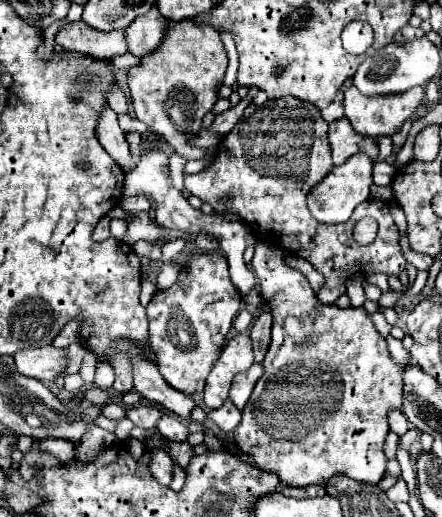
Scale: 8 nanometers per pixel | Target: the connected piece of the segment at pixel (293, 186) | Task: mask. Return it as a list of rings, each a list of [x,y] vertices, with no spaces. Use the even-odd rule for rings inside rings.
[[[282,97],[272,99],[262,107],[250,105],[244,111],[244,117],[234,125],[234,131],[222,139],[214,163],[202,173],[186,175],[184,187],[208,203],[216,213],[232,213],[242,219],[252,227],[258,239],[264,239],[264,243],[308,259],[326,277],[324,287],[318,291],[318,299],[322,303],[332,303],[344,295],[348,277],[366,273],[398,277],[406,271],[406,259],[400,249],[398,227],[388,211],[382,213],[380,209],[378,223],[382,229],[370,245],[354,243],[352,221],[324,225],[310,215],[306,203],[308,193],[330,169],[328,123],[322,119],[320,109],[294,97]]]

